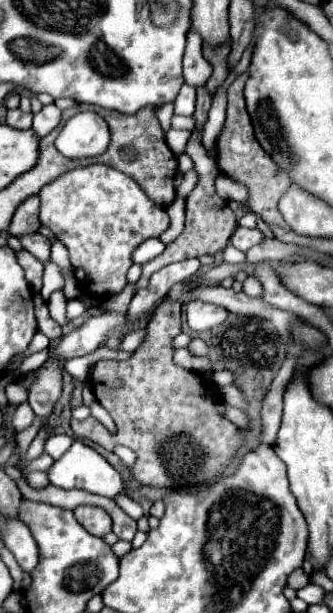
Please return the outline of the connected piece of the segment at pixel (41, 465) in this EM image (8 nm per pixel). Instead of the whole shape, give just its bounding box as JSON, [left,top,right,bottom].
[22,453,54,478]

